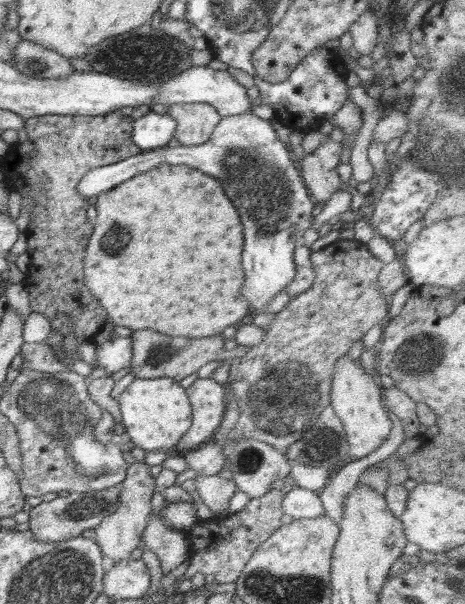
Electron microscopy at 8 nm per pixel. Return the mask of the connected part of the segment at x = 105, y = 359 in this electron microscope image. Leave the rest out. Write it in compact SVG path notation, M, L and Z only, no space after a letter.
M112 335L103 345L96 346L96 363L93 368L104 370L111 377L114 373L128 368L132 357L132 339Z

